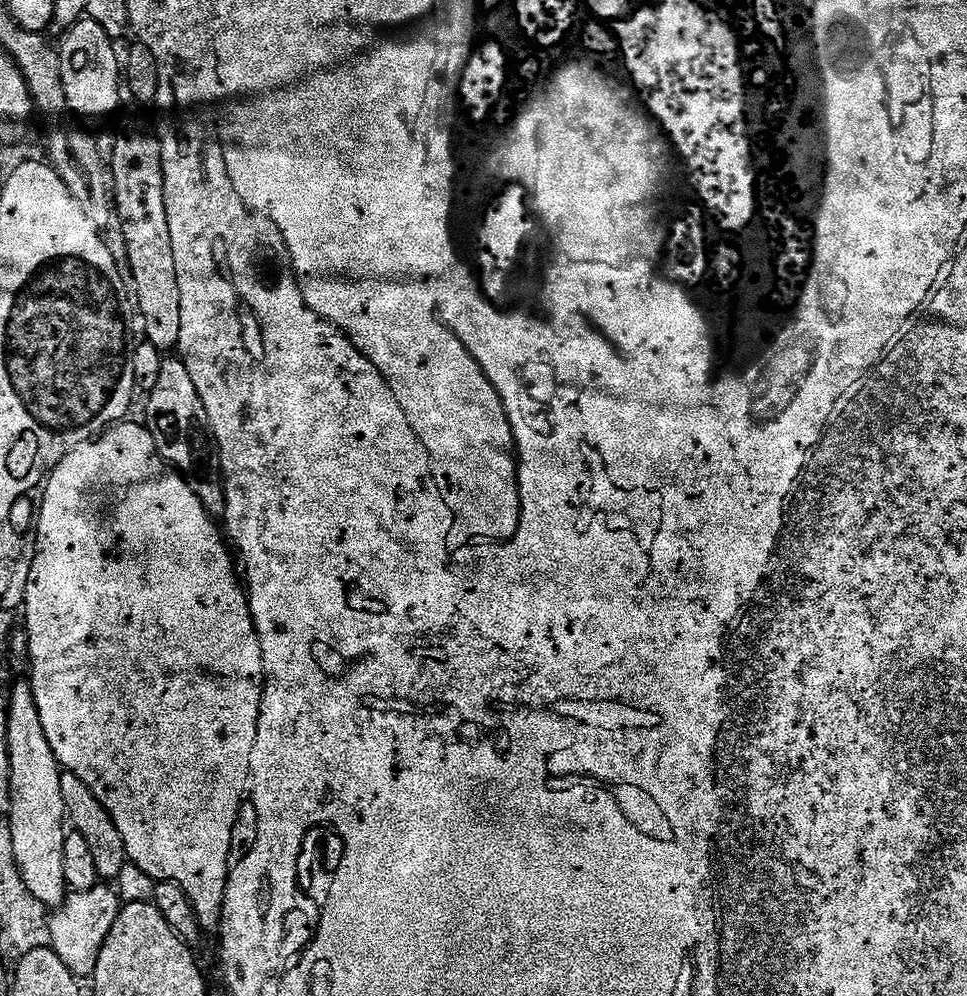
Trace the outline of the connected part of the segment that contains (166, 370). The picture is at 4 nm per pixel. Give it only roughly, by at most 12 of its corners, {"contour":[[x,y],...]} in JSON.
{"contour":[[164,358],[143,423],[210,514],[224,475],[183,360]]}

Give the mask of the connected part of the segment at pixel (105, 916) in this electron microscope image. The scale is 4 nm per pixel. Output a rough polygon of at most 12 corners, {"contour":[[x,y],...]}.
{"contour":[[97,886],[72,892],[49,915],[50,938],[77,978],[95,956],[122,900]]}

